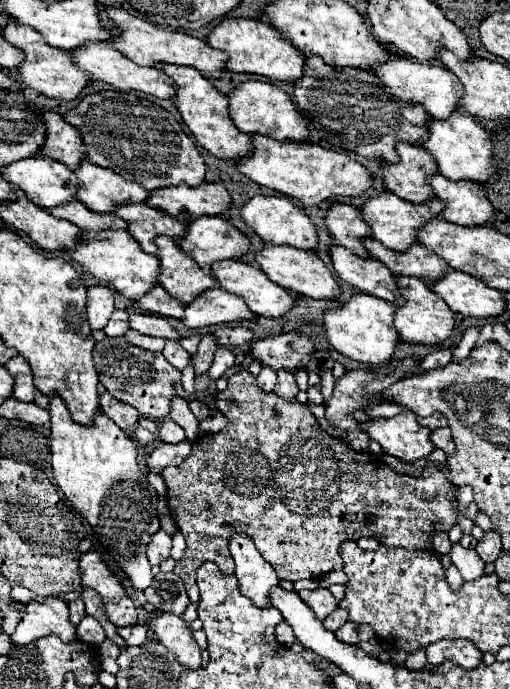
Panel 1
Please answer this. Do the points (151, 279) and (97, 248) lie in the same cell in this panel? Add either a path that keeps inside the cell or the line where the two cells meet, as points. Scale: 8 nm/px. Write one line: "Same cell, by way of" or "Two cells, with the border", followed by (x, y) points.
Same cell, by way of (122, 264)

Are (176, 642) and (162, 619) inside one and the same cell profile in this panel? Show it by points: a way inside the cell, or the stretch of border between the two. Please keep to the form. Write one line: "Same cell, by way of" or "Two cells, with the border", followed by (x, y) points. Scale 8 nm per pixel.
Same cell, by way of (164, 636)

